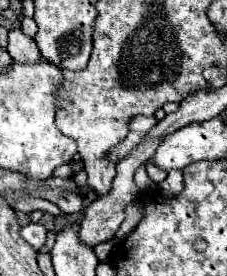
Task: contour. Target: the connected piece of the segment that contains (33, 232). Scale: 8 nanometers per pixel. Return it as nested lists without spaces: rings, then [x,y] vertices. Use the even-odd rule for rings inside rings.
[[[26,224],[20,230],[20,236],[24,238],[24,242],[28,242],[34,250],[40,250],[46,242],[46,228],[42,224]]]

